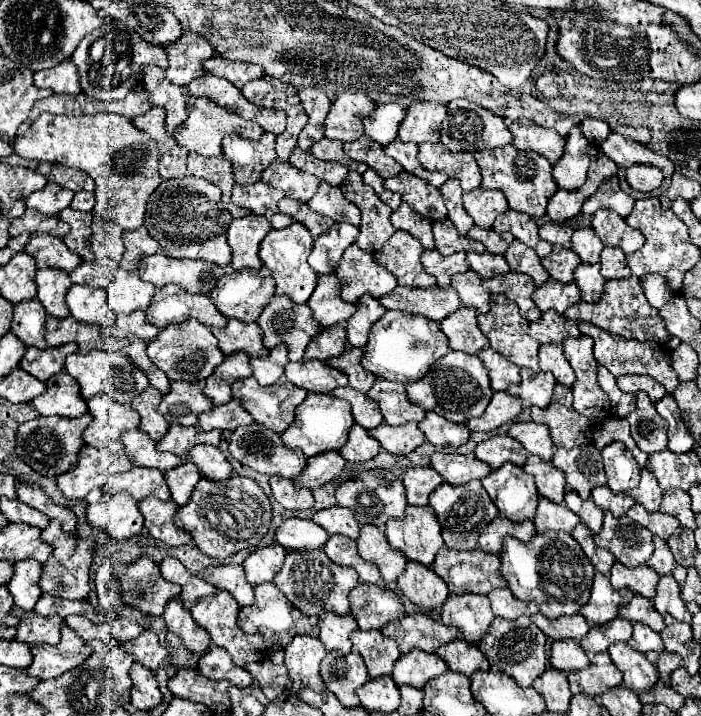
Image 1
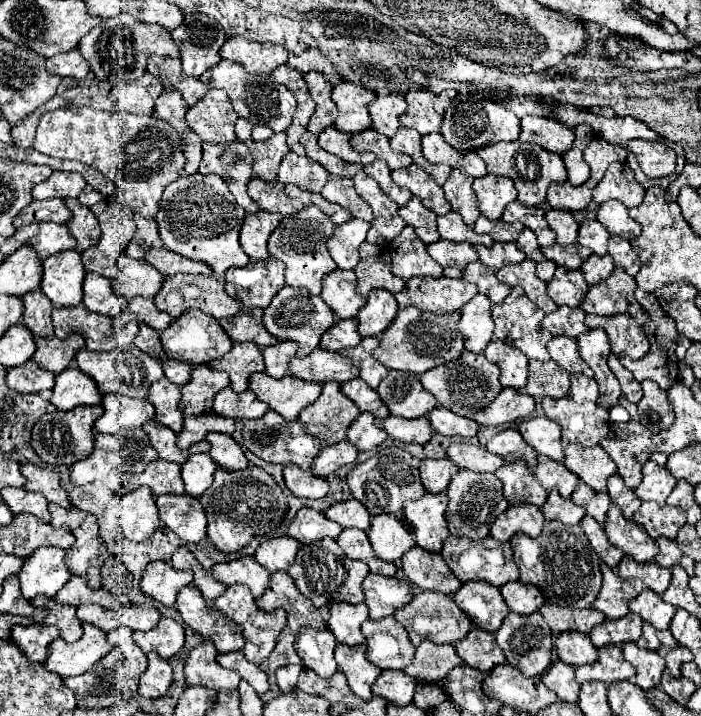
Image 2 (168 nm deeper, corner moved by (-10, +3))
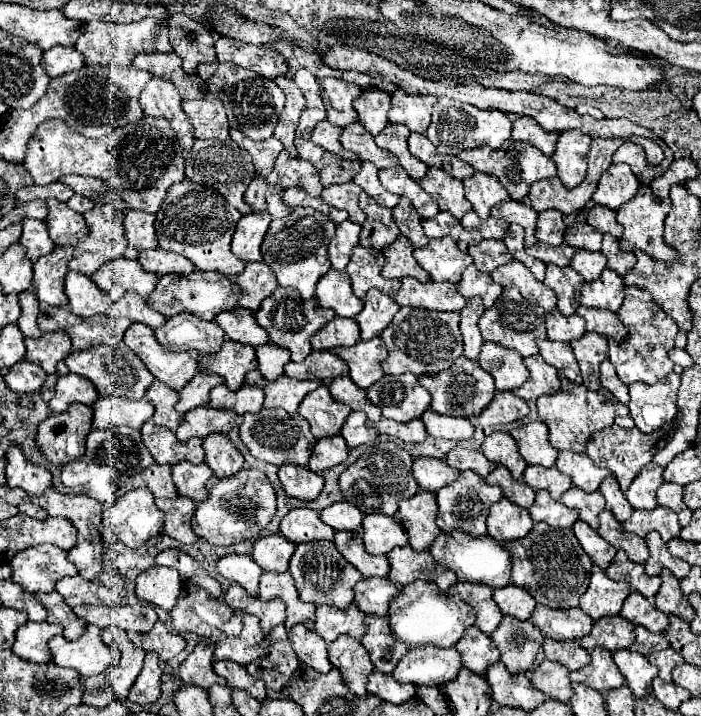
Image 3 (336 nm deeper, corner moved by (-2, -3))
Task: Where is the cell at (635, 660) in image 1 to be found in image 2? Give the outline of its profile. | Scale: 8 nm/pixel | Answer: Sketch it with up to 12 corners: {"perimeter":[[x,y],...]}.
{"perimeter":[[622,647],[624,659],[636,667],[636,683],[644,691],[660,683],[666,669],[656,651]]}

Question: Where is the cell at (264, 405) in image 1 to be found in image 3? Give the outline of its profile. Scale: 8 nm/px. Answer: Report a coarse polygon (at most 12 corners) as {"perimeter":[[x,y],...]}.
{"perimeter":[[250,371],[244,385],[266,393],[264,407],[296,413],[300,401],[322,381],[294,381],[286,375],[266,381]]}

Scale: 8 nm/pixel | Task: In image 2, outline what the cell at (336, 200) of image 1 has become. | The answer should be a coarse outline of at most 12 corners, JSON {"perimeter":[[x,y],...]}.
{"perimeter":[[330,177],[322,197],[350,209],[354,217],[372,221],[366,201],[354,181]]}

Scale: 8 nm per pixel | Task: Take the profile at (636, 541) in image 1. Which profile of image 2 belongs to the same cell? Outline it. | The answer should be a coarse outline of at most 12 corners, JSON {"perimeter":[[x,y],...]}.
{"perimeter":[[616,505],[606,513],[604,531],[612,545],[642,563],[658,551],[636,521]]}

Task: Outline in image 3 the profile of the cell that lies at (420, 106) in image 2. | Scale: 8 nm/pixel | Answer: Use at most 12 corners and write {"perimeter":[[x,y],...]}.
{"perimeter":[[392,93],[390,123],[426,133],[432,95]]}

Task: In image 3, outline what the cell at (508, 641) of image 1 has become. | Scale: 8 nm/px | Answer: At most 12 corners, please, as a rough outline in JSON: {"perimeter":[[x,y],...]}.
{"perimeter":[[504,615],[490,635],[510,673],[530,671],[542,633]]}

